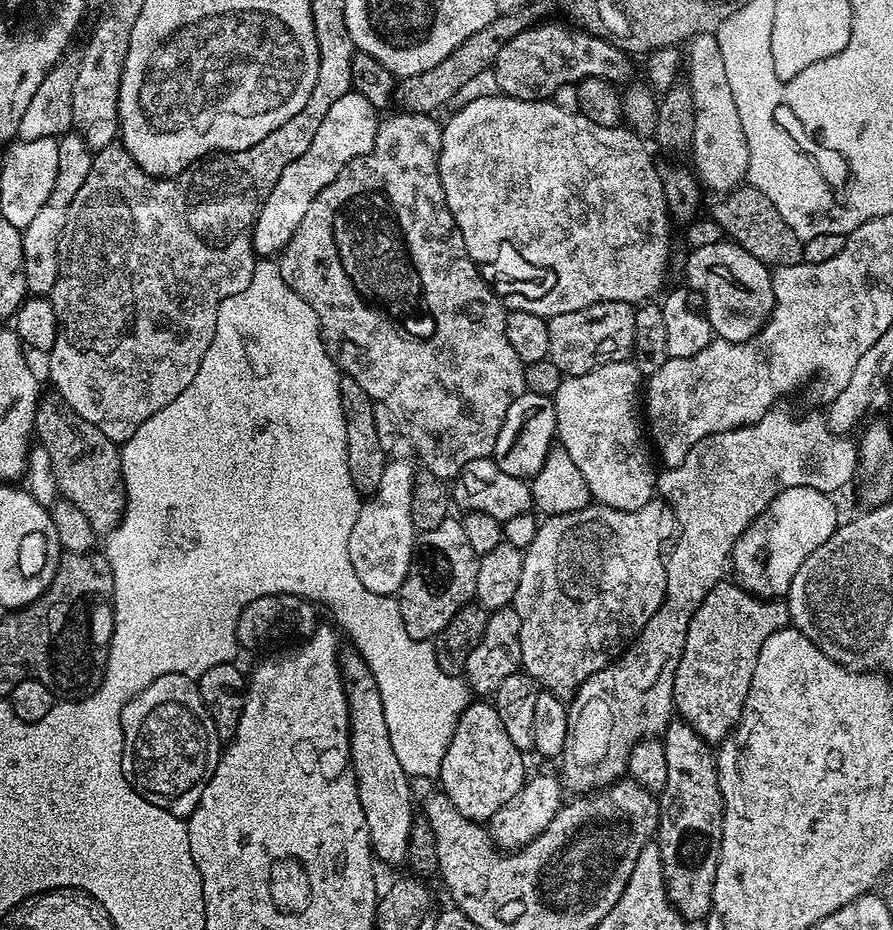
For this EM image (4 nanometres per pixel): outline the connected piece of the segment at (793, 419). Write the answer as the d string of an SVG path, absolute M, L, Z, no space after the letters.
M777 406L753 424L702 438L702 442L695 444L678 466L665 467L657 475L659 499L670 508L672 504L680 519L676 545L673 546L672 553L667 553L664 562L664 601L635 640L612 663L598 670L598 674L586 678L575 696L571 697L568 704L566 746L564 753L558 757L558 779L565 793L587 794L616 783L628 771L630 750L634 750L638 742L659 737L667 728L668 721L674 716L674 674L686 646L686 630L690 626L690 618L694 610L702 606L702 598L706 598L706 594L710 594L710 590L714 590L714 586L718 586L729 575L732 551L738 538L768 509L768 504L779 494L781 488L810 486L819 492L836 494L839 488L846 487L851 482L852 475L855 477L858 472L858 444L855 439L848 439L852 438L833 432L823 415L795 416L794 413L787 412L784 406Z

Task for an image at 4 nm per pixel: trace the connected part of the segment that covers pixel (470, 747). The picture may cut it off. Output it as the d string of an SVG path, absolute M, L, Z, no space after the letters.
M472 702L458 718L458 726L450 738L450 746L446 746L446 754L442 758L438 777L439 787L450 798L450 802L454 802L454 806L458 806L462 814L466 814L466 818L488 822L495 812L502 810L502 806L509 804L522 790L526 779L524 760L526 760L525 753L520 752L518 746L514 746L514 742L510 742L510 738L506 735L506 726L502 726L502 718L498 718L495 703Z

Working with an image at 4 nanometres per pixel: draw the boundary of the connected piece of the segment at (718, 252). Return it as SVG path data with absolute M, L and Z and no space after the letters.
M717 238L712 244L697 244L691 250L684 264L684 276L700 295L704 317L710 322L713 333L735 344L754 338L776 304L770 268L760 261L763 259L757 253L742 250L742 246L727 238Z

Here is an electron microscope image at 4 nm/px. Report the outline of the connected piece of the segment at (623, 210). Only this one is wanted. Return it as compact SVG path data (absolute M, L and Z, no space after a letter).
M497 94L487 96L486 98L474 98L474 102L466 102L459 105L455 109L457 112L447 121L443 121L442 127L442 146L440 147L440 161L438 162L438 170L442 178L442 190L446 194L446 206L450 206L450 214L456 223L456 229L462 234L462 242L466 242L466 250L470 254L470 258L475 262L476 267L480 269L480 277L492 288L492 291L501 297L520 296L514 302L515 310L526 310L530 314L538 314L545 318L551 318L558 314L566 314L570 310L582 310L586 306L594 306L598 302L626 302L633 306L639 306L645 302L656 298L660 292L660 287L664 284L664 275L668 272L668 255L672 252L672 224L668 203L664 197L664 182L661 171L657 168L652 156L648 153L645 137L640 136L637 132L633 132L627 126L598 126L598 122L590 122L590 118L581 116L579 111L571 112L562 106L558 106L551 99L547 100L519 100L513 96Z

